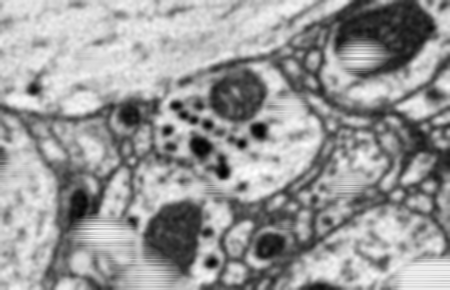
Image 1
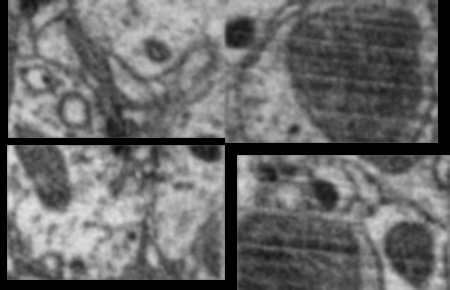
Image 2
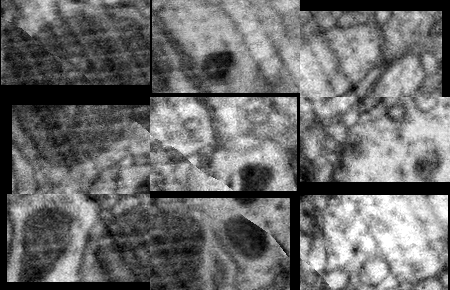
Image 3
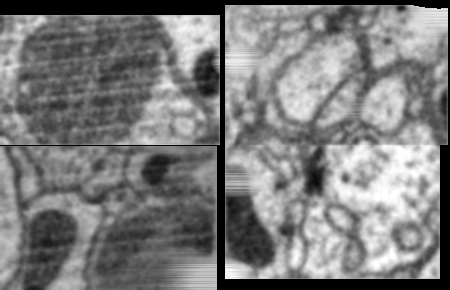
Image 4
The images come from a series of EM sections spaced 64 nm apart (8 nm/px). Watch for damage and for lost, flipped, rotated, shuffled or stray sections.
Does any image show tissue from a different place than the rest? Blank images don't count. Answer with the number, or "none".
1

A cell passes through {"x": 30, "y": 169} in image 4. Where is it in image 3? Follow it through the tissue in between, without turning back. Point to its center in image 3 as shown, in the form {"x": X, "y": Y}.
{"x": 25, "y": 188}

